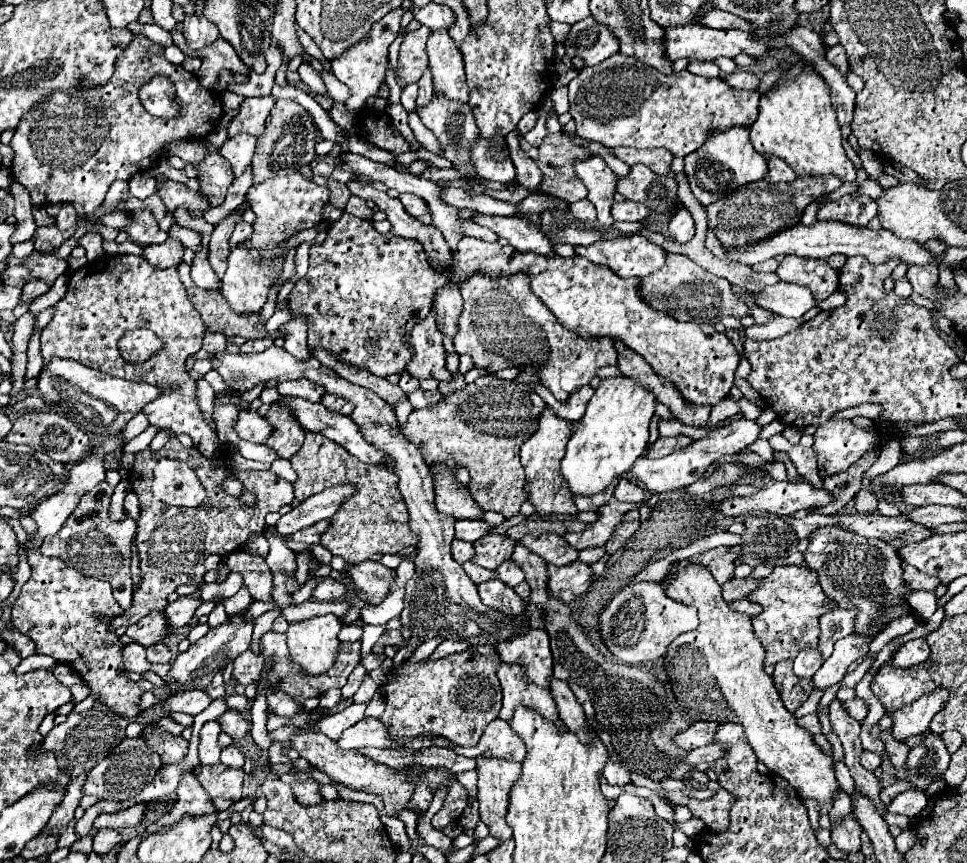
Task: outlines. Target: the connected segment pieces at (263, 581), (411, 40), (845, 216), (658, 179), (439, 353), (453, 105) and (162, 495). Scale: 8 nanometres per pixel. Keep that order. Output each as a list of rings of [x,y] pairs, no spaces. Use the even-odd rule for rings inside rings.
[[[237,550],[225,560],[225,564],[231,570],[237,570],[237,572],[243,574],[245,586],[249,588],[253,600],[263,600],[263,602],[271,600],[273,574],[271,574],[269,566],[265,564],[265,558],[259,558],[255,554]]]
[[[421,26],[415,32],[407,32],[405,40],[399,50],[399,62],[397,62],[397,84],[401,88],[409,86],[411,82],[419,82],[421,74],[427,68],[427,50],[425,42],[429,38],[431,30]]]
[[[853,194],[841,196],[839,200],[825,202],[817,210],[819,220],[833,218],[839,222],[847,222],[851,226],[867,226],[873,216],[877,216],[877,204],[869,196],[855,198]]]
[[[635,164],[631,168],[631,174],[627,178],[619,178],[617,182],[617,192],[623,194],[627,200],[633,202],[641,202],[645,204],[651,212],[657,214],[671,214],[679,208],[679,196],[677,196],[677,182],[671,176],[657,176],[653,174],[647,166],[643,164]]]
[[[431,310],[425,320],[413,326],[409,332],[409,344],[413,346],[413,358],[407,362],[405,370],[413,378],[437,378],[451,380],[445,368],[445,348],[443,334],[437,328],[437,314]]]
[[[433,94],[429,104],[417,108],[417,116],[439,138],[439,142],[443,146],[443,156],[447,160],[451,160],[457,166],[457,170],[473,172],[473,164],[469,160],[469,146],[477,136],[477,124],[475,124],[473,112],[469,110],[469,104],[467,102],[449,102],[447,98],[441,98],[441,94]]]
[[[161,458],[155,466],[153,494],[171,506],[197,508],[205,498],[205,488],[185,462]]]

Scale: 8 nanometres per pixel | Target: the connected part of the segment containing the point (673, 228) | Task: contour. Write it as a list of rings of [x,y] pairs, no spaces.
[[[681,206],[681,210],[677,210],[677,214],[671,218],[667,230],[669,230],[669,236],[673,240],[677,240],[679,244],[685,244],[685,242],[693,240],[693,236],[695,236],[695,222],[691,218],[691,212],[685,206]]]

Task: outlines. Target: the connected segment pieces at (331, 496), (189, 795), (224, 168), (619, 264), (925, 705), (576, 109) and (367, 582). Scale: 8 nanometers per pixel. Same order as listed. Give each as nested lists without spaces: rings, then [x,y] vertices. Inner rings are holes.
[[[341,484],[341,486],[331,486],[325,488],[319,494],[309,496],[303,504],[295,506],[289,514],[281,516],[277,522],[277,532],[283,536],[291,536],[297,530],[303,530],[307,526],[317,524],[319,520],[331,518],[345,500],[349,500],[357,492],[355,486],[351,484]]]
[[[185,772],[177,786],[177,802],[173,804],[173,810],[167,812],[157,824],[149,826],[143,836],[149,836],[163,826],[171,826],[173,822],[179,822],[183,816],[199,816],[199,814],[211,814],[211,812],[215,812],[215,806],[209,800],[209,794],[197,782],[193,772]]]
[[[203,138],[201,142],[205,142],[207,146],[207,156],[199,164],[193,164],[193,168],[197,168],[197,180],[201,184],[199,192],[209,198],[211,206],[221,206],[235,176],[229,162],[219,154],[219,150],[211,146],[207,138]]]
[[[635,234],[625,240],[605,240],[587,248],[575,246],[577,256],[585,256],[595,264],[611,268],[621,278],[647,276],[665,264],[665,250],[651,244],[647,238]]]
[[[937,688],[929,694],[923,694],[917,702],[911,702],[909,706],[889,712],[893,718],[893,738],[905,740],[907,736],[915,736],[929,730],[931,718],[945,708],[947,702],[947,690]]]
[[[617,52],[597,66],[579,70],[577,78],[569,84],[569,112],[577,124],[577,136],[581,140],[599,142],[607,148],[615,146],[633,146],[633,148],[665,148],[673,156],[685,158],[697,150],[707,132],[713,128],[727,130],[731,126],[749,128],[759,114],[759,92],[757,90],[735,90],[725,84],[723,78],[703,78],[687,70],[679,74],[661,74],[651,66],[645,66],[637,58],[627,58]]]
[[[359,562],[359,564],[349,564],[347,574],[351,576],[357,596],[367,598],[369,604],[379,604],[385,594],[389,592],[389,586],[395,582],[395,570],[389,570],[381,562]]]

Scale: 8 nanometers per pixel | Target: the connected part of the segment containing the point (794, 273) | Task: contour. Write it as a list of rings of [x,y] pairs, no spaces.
[[[785,256],[775,272],[783,282],[795,282],[801,286],[809,286],[813,290],[813,298],[817,302],[827,300],[839,286],[839,272],[833,270],[827,260],[815,258],[799,258],[799,256]]]

